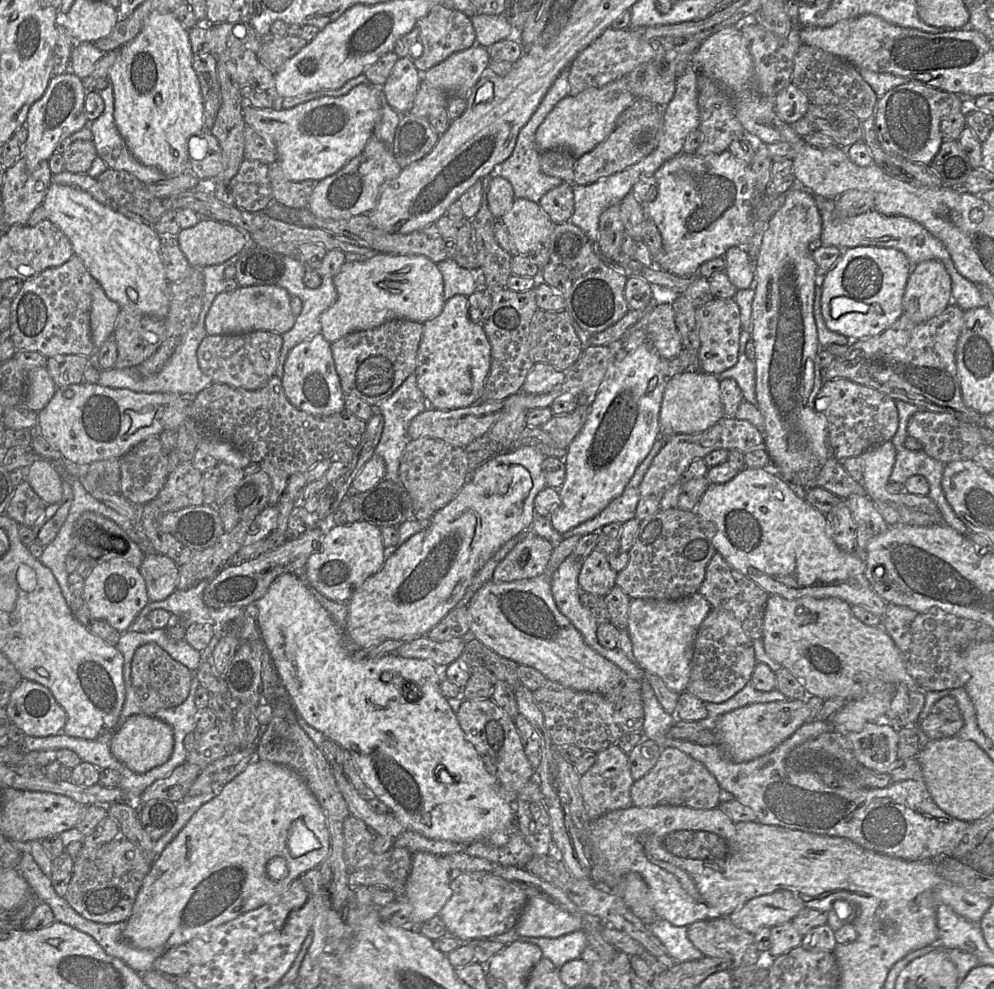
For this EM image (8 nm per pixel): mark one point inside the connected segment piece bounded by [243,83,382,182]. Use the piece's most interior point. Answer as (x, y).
(313, 140)

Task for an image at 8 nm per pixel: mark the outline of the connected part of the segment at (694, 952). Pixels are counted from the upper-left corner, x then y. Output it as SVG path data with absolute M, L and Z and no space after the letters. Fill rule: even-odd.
M658 919L649 925L651 933L665 946L669 955L678 963L703 958L703 954L691 943L687 936L687 927L678 927L670 922Z

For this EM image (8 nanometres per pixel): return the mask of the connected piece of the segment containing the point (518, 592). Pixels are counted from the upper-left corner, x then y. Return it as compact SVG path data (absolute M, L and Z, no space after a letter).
M574 535L554 546L551 558L542 575L511 582L488 581L482 585L468 603L470 632L472 635L502 657L518 665L532 667L549 681L579 691L618 695L623 687L641 693L641 682L630 678L623 670L589 647L580 632L558 610L551 590L551 578L560 564L572 554L582 536Z

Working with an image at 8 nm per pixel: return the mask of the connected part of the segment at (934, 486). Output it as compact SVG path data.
M895 400L895 403L898 409L899 427L896 434L892 438L892 443L896 451L896 458L891 475L889 477L889 482L905 484L908 478L913 475L924 476L928 480L930 487L927 496L932 499L937 505L942 515L942 521L957 530L958 532L967 536L969 529L952 509L951 505L946 499L945 493L942 488L942 477L946 464L930 457L922 449L917 451L911 451L905 447L905 439L908 436L908 422L915 413L921 410L921 408L916 405L904 402L902 400Z

